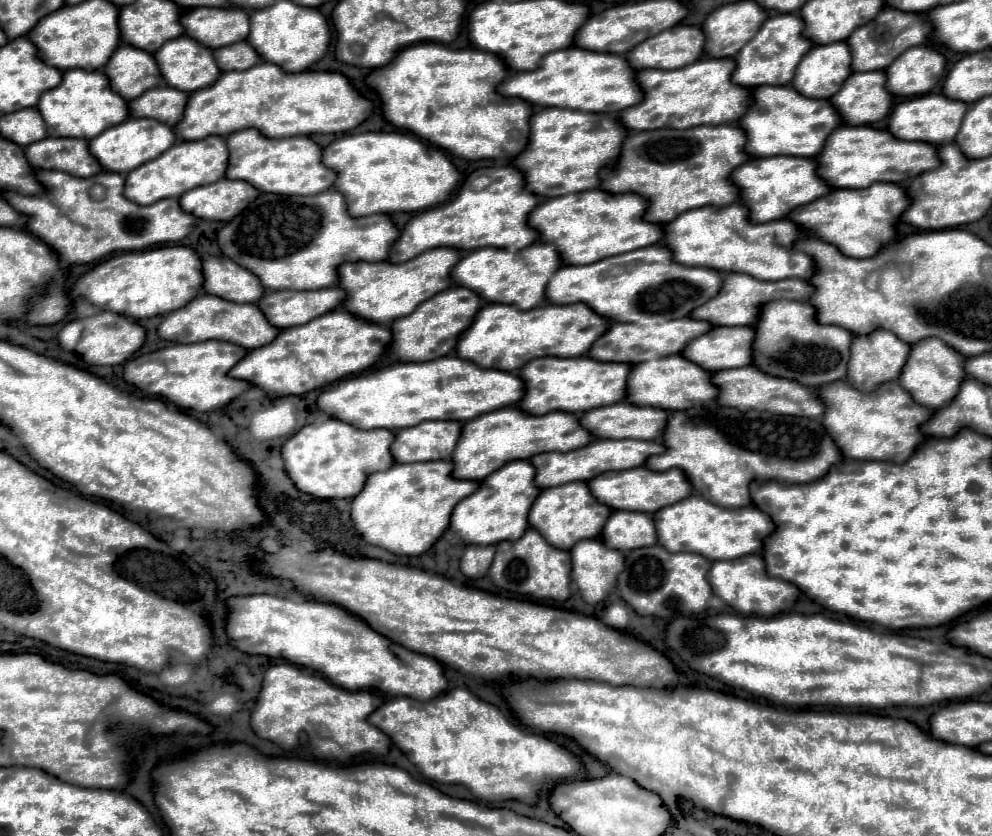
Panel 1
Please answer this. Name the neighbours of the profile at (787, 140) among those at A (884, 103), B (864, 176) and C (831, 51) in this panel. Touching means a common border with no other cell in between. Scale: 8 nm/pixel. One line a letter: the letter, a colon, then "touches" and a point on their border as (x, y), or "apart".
A: touches (836, 110)
B: touches (827, 139)
C: touches (807, 95)

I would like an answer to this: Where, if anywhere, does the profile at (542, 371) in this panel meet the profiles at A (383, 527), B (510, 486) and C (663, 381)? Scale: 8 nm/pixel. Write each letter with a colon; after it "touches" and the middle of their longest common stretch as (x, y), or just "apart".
A: apart
B: apart
C: touches (625, 382)

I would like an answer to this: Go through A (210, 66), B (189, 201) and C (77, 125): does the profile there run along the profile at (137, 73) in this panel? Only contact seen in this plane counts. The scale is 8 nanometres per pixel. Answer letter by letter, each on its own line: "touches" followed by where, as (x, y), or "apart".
A: touches (159, 68)
B: apart
C: touches (111, 87)

